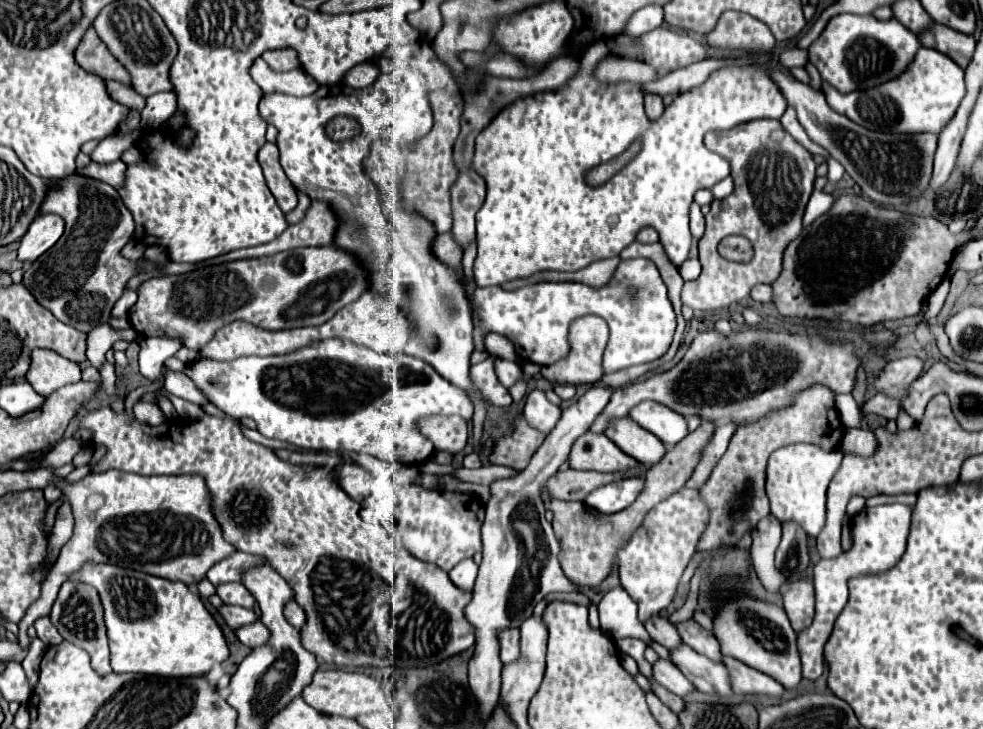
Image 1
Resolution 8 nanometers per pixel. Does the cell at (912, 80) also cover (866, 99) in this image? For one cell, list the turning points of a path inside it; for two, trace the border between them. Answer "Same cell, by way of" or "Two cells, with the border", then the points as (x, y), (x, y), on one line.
Same cell, by way of (891, 89)

